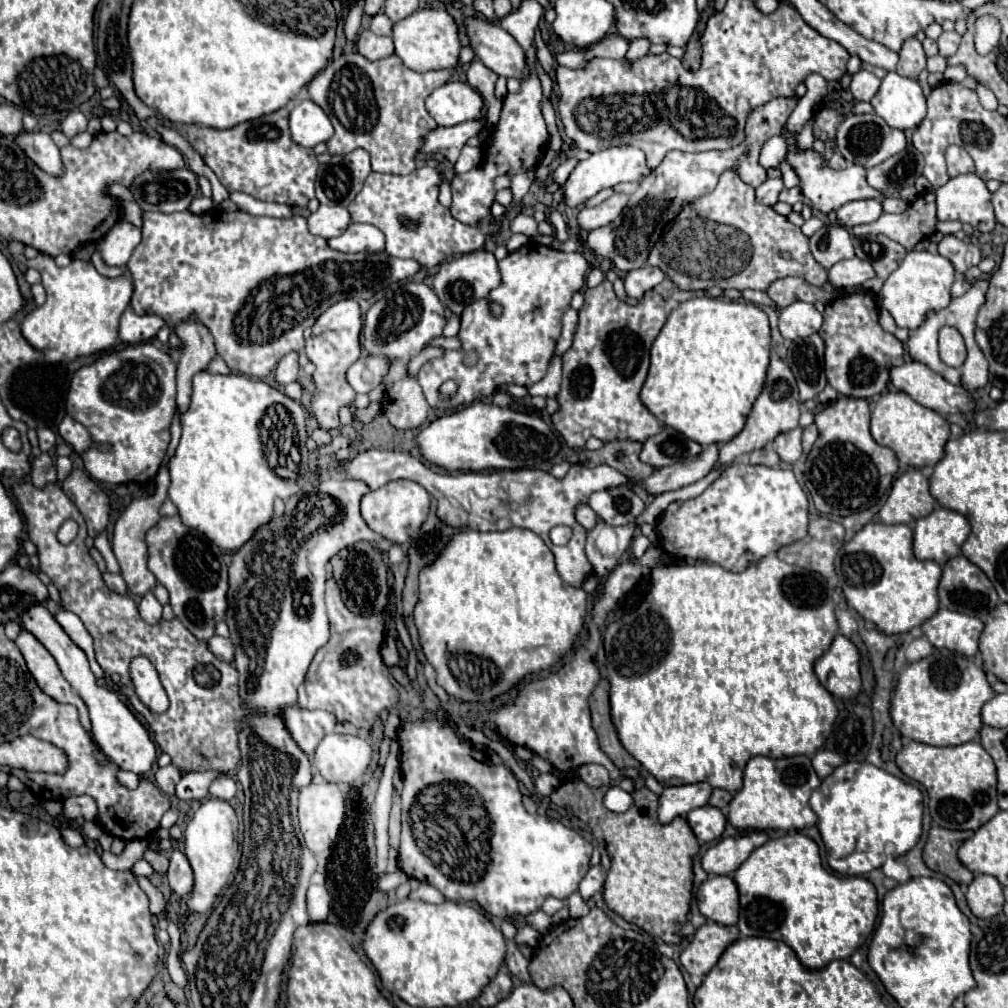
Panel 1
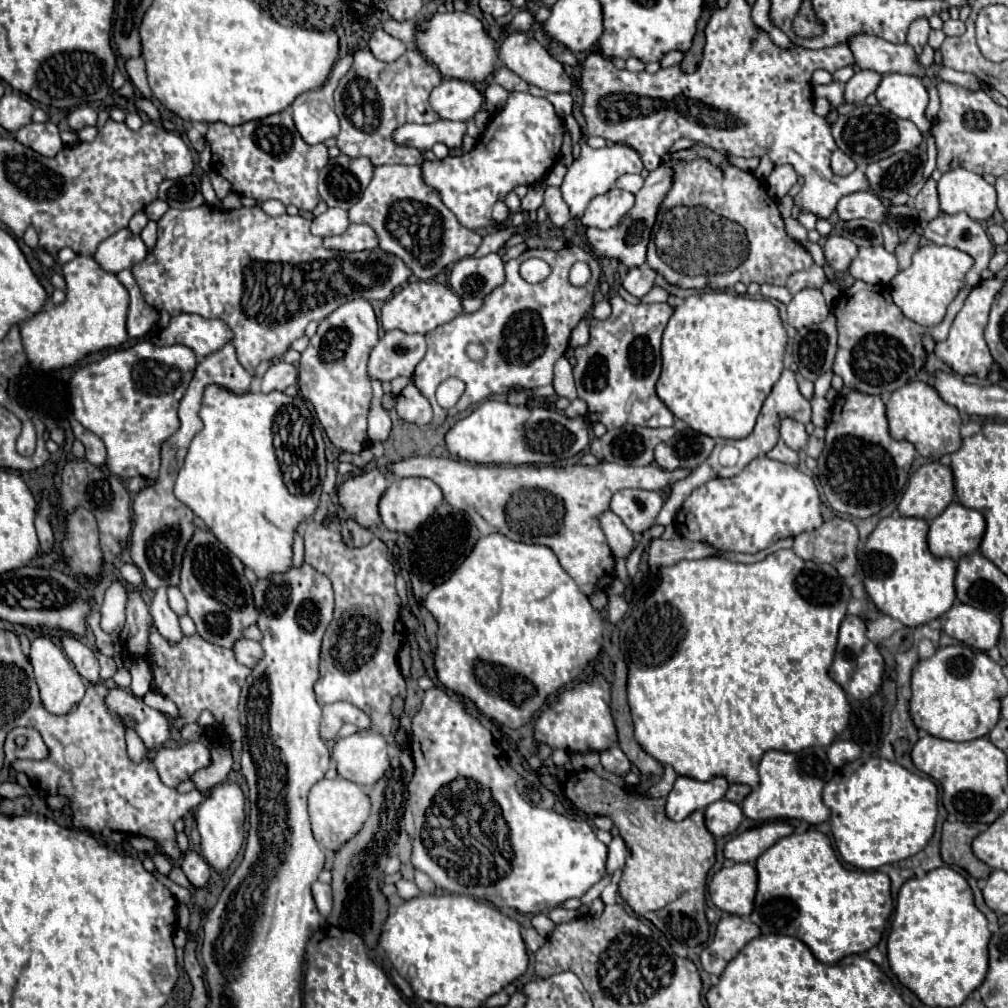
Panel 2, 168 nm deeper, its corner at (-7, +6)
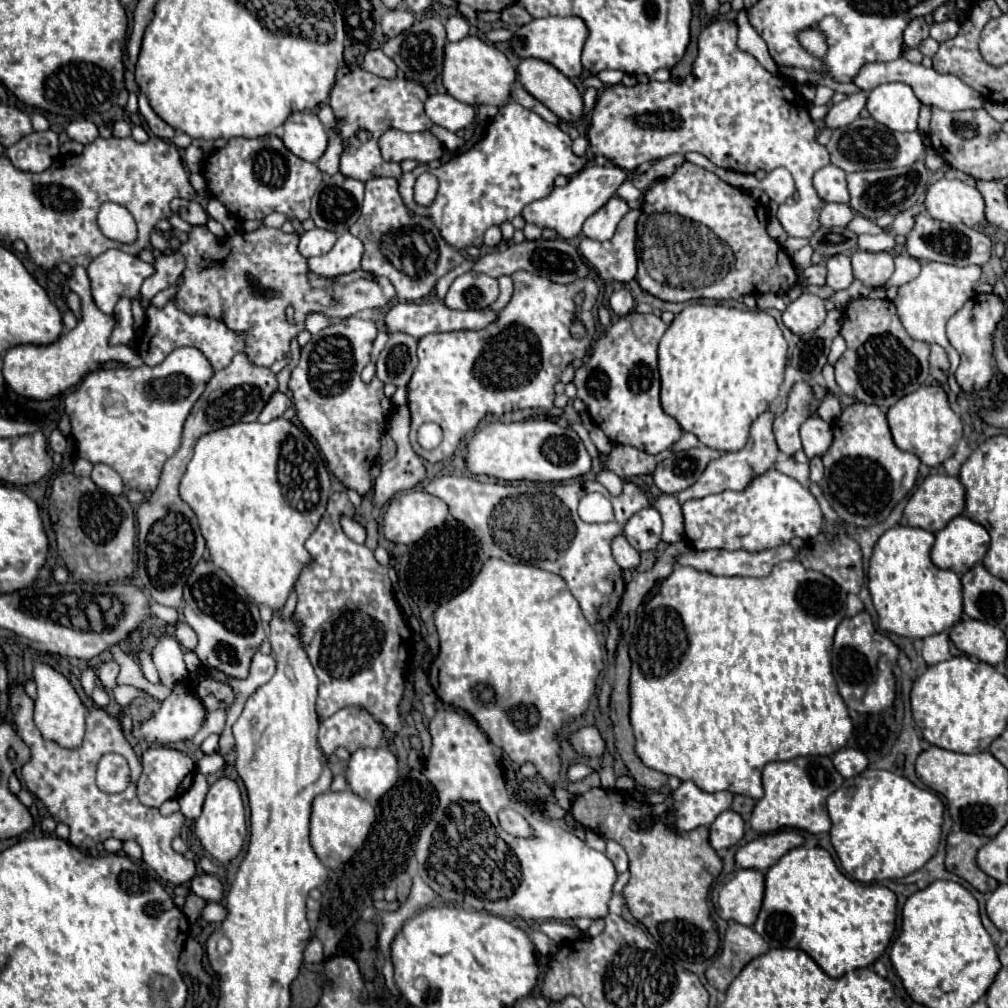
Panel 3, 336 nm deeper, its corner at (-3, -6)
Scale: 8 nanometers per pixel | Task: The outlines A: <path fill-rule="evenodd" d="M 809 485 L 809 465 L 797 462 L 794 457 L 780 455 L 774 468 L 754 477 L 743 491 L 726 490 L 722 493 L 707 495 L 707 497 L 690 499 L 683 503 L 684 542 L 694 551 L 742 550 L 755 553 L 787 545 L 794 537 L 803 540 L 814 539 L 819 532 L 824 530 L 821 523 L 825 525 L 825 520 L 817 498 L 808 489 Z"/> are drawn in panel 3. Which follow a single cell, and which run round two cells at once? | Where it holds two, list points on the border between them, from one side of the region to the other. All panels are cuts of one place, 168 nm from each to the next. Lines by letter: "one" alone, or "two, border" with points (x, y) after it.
A: two, border (773, 468), (791, 476), (808, 486)

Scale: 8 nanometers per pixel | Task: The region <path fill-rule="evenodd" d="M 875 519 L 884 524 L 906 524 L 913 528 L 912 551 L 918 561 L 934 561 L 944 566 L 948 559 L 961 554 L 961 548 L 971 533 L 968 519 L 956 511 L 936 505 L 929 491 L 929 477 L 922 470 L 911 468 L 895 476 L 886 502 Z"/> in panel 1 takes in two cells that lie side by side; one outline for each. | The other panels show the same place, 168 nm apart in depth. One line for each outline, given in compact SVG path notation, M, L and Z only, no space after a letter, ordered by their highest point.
M911 468L895 476L886 502L875 519L884 524L913 526L916 520L926 517L936 508L929 491L929 477L922 470Z
M936 505L929 515L916 520L913 528L912 551L918 561L934 561L944 566L948 559L961 554L961 548L971 533L968 519L956 511Z

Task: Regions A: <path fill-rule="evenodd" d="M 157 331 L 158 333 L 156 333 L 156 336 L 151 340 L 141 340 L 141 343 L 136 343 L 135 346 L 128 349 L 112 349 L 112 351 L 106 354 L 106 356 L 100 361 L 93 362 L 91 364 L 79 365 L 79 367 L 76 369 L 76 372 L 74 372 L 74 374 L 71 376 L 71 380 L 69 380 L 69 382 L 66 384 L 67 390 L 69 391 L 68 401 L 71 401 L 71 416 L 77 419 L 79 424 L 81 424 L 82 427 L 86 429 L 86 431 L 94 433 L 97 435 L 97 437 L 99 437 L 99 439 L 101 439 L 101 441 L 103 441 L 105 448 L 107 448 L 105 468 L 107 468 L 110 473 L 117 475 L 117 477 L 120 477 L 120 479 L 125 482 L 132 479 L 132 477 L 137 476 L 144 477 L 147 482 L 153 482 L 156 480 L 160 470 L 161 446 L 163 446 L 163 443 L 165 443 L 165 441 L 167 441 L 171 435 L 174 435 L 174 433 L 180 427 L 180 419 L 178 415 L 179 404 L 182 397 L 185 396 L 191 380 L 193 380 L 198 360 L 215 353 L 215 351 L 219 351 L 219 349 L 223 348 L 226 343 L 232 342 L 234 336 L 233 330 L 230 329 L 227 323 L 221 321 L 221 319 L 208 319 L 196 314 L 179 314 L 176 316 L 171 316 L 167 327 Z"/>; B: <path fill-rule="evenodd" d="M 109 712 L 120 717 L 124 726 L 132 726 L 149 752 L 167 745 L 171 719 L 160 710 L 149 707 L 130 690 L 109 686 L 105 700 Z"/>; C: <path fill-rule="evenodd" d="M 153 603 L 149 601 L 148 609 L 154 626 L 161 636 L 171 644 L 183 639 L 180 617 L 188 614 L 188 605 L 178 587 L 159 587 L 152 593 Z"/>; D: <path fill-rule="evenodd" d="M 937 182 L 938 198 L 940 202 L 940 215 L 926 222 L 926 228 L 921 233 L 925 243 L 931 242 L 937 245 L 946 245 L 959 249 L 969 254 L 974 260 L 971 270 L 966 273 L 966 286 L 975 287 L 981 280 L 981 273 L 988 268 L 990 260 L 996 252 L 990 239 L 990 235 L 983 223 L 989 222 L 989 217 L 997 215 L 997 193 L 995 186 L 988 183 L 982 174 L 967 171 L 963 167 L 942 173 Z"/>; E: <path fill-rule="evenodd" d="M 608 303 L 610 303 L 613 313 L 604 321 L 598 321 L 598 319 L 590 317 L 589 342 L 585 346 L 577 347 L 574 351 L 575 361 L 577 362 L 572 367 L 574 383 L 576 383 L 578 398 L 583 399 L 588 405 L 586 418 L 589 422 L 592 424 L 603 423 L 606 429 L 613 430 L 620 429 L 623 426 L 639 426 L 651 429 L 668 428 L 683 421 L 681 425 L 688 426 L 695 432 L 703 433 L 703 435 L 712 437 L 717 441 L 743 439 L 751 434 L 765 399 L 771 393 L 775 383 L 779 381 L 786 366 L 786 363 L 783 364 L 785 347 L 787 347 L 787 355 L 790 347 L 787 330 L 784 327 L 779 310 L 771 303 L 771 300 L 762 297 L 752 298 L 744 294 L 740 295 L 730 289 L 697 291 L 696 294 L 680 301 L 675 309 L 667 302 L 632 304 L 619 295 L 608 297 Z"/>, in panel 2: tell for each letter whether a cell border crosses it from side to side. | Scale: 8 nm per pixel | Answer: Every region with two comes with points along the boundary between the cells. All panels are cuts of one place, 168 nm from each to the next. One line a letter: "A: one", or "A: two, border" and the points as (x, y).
A: two, border (150, 341), (156, 345), (176, 343), (186, 345), (199, 358)
B: one
C: two, border (168, 588), (166, 590), (168, 604), (179, 617)
D: two, border (942, 212), (954, 213), (964, 211), (982, 223)
E: two, border (674, 309), (661, 335), (661, 370), (656, 380), (655, 391), (658, 398), (678, 421)

